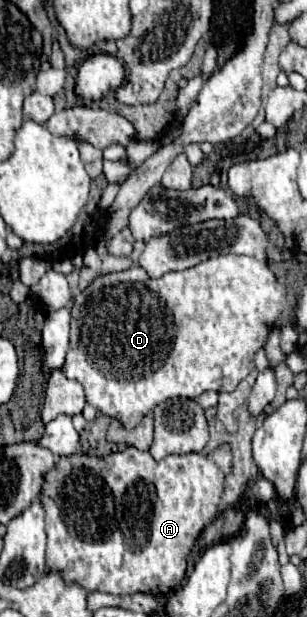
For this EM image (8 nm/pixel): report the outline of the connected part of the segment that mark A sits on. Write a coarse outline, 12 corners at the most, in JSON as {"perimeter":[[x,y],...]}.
{"perimeter":[[231,447],[65,455],[47,571],[167,595],[215,519]]}

